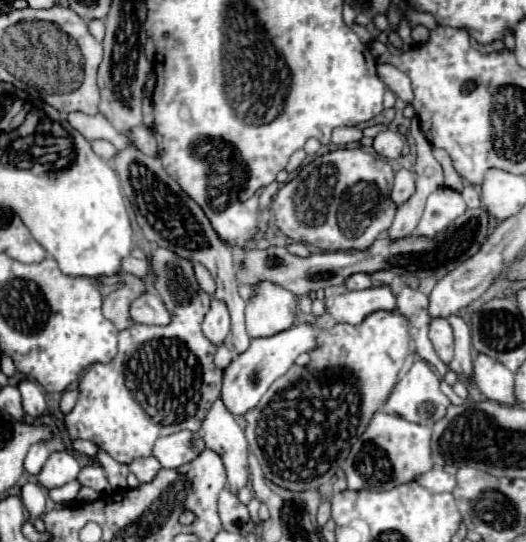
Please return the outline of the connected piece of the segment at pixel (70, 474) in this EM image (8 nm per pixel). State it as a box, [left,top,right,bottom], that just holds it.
[37,452,79,490]

